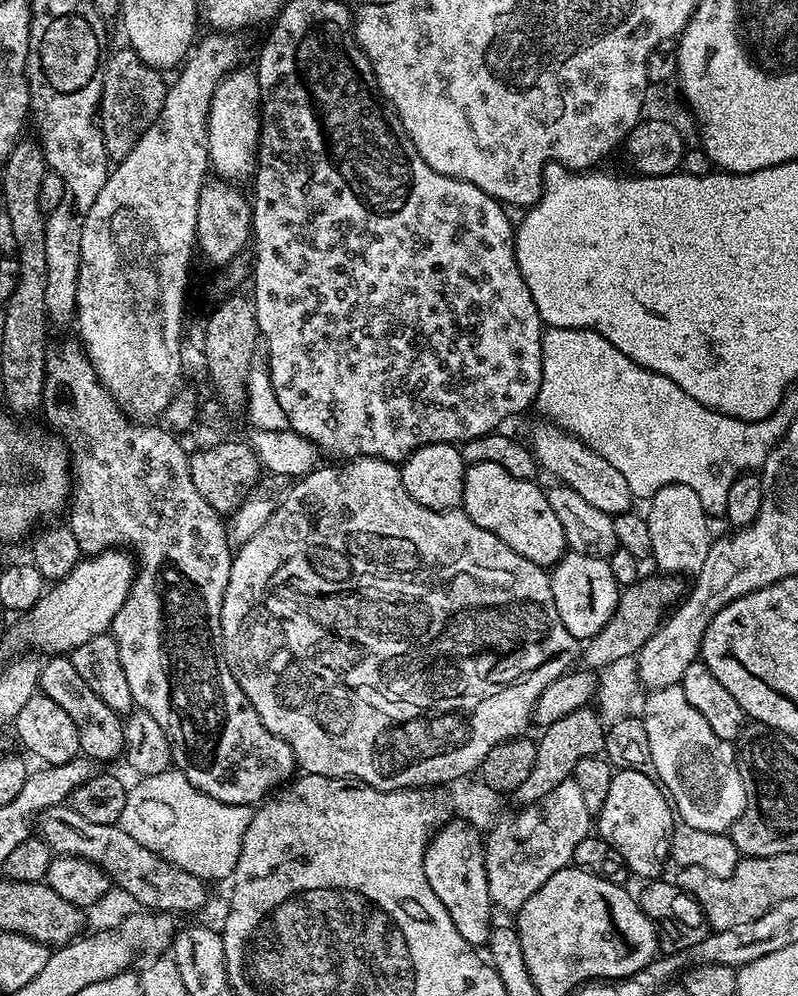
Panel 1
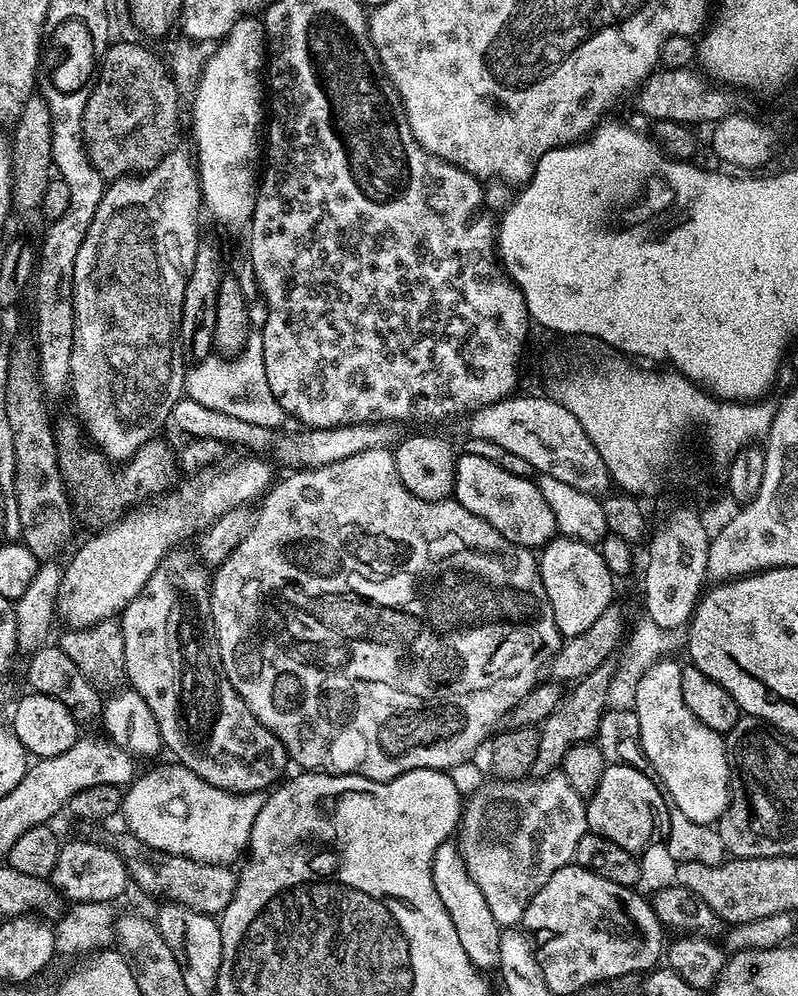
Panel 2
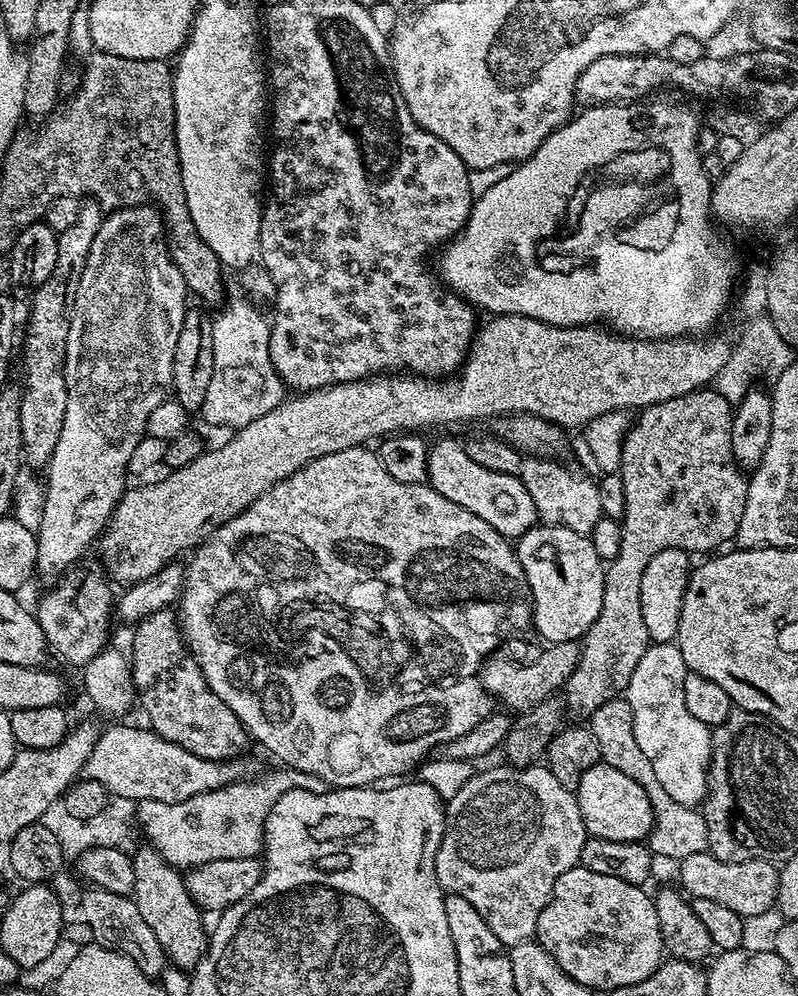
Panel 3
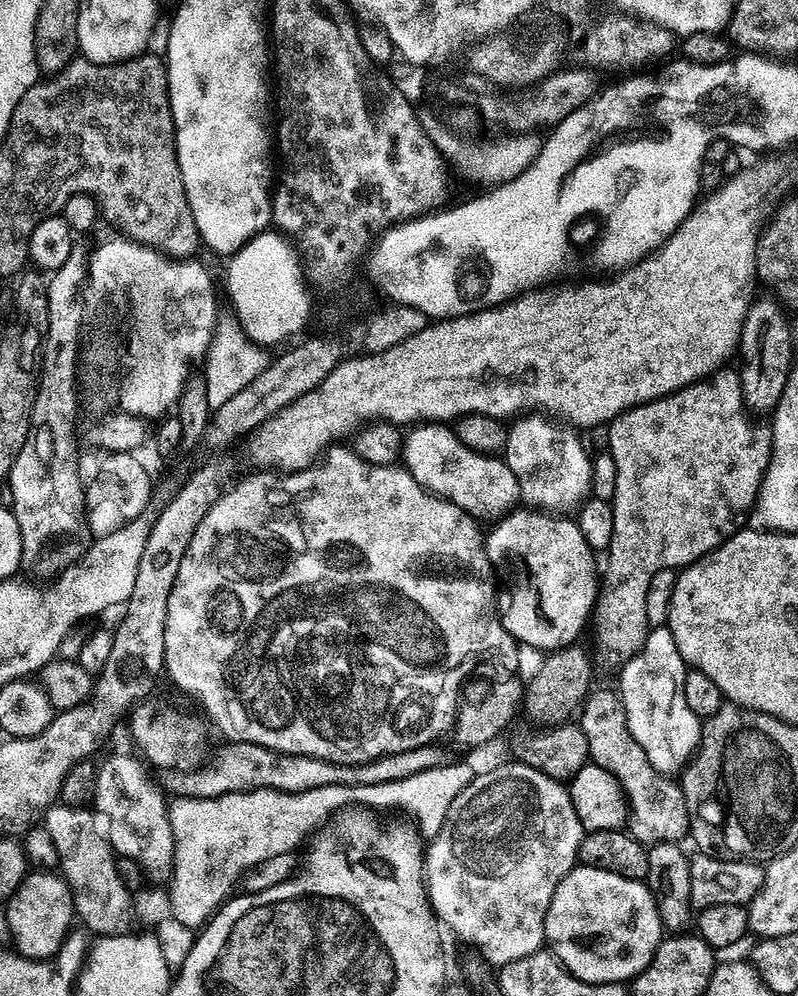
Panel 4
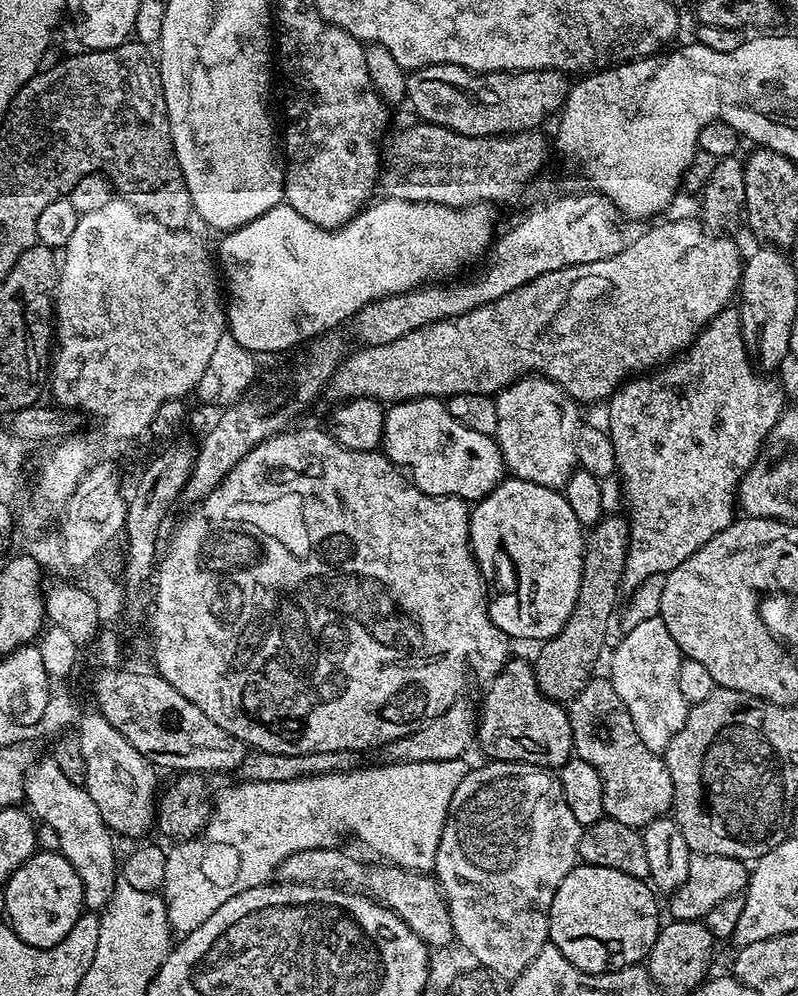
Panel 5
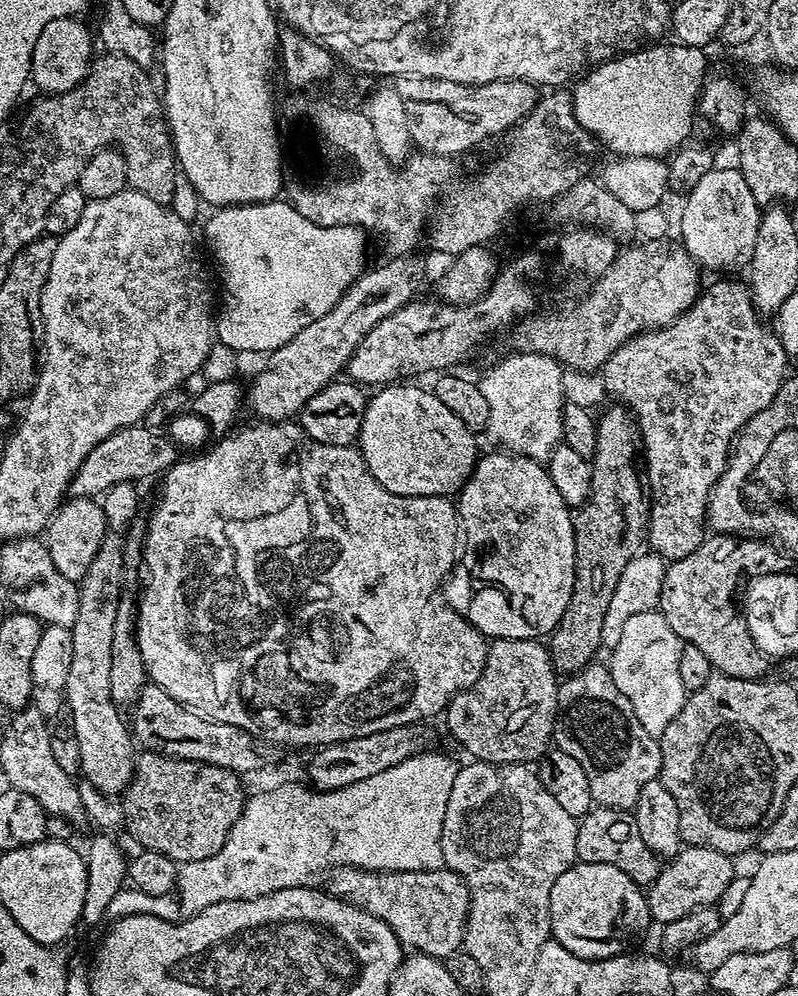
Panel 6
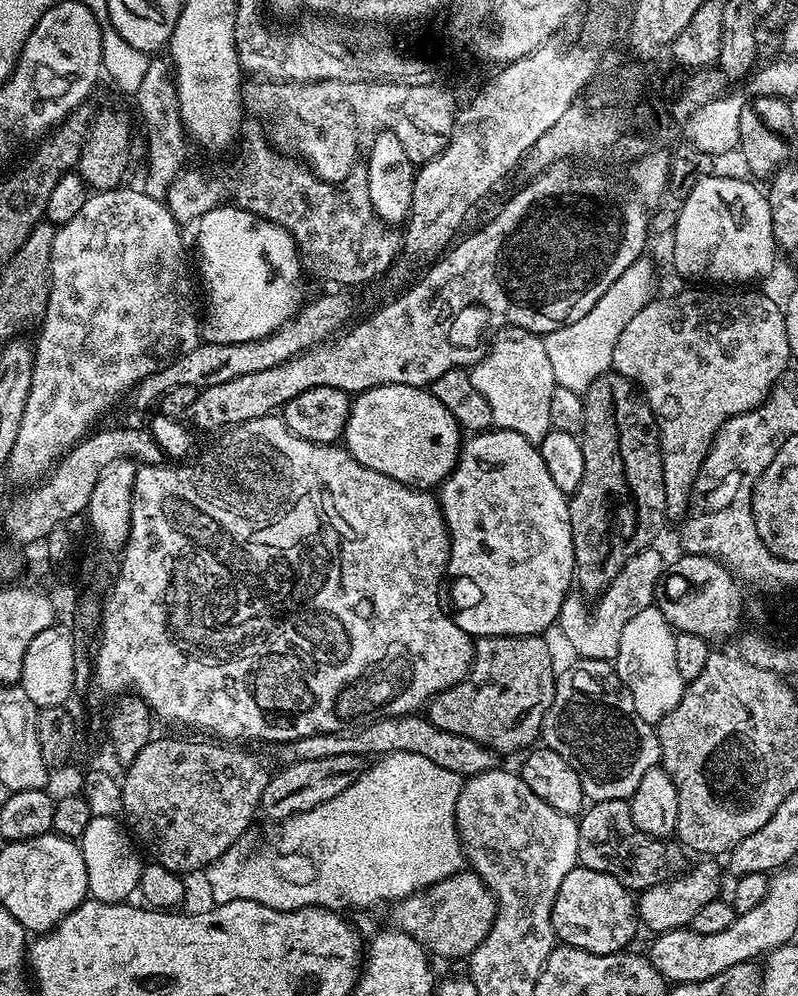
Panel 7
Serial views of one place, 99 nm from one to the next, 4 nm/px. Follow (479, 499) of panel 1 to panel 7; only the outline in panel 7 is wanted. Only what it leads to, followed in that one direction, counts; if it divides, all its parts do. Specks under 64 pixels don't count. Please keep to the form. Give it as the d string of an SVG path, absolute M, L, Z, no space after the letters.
M382 385L366 389L352 401L344 427L343 447L362 466L410 488L432 490L444 483L460 457L459 422L427 387Z

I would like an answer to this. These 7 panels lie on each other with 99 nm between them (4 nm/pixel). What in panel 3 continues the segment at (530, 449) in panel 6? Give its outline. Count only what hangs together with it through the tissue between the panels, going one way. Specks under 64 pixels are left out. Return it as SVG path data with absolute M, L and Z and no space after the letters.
M531 454L521 459L519 478L522 486L526 486L526 491L530 493L530 498L534 498L536 515L545 525L557 524L566 530L574 530L574 534L591 537L594 526L598 526L604 515L595 479L571 472L566 465L559 464L556 458Z

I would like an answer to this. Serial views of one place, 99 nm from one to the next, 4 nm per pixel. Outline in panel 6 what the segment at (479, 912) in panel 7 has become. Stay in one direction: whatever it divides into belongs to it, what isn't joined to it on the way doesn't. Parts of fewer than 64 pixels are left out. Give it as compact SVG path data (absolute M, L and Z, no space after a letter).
M342 866L332 869L327 880L329 896L345 900L358 910L366 910L366 914L374 914L374 918L394 930L405 949L437 958L449 958L461 951L464 928L468 925L470 894L464 879L449 868L421 872L367 872Z

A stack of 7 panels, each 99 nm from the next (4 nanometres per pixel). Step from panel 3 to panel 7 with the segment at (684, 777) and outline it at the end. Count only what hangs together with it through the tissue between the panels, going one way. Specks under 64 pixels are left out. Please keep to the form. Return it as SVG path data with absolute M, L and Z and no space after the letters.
M653 606L638 610L638 614L626 622L622 629L622 642L618 642L614 667L630 698L634 698L634 710L642 714L646 723L659 724L663 716L678 706L686 681L682 674L678 674L674 659L674 629L660 608Z

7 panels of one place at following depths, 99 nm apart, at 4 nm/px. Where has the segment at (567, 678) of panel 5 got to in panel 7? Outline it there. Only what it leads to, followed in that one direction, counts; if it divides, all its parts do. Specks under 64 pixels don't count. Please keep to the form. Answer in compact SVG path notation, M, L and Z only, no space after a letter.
M611 370L590 382L584 397L584 426L578 435L586 470L575 495L582 498L596 488L600 508L584 508L580 498L568 501L574 538L575 587L585 597L598 598L642 549L649 547L666 517L662 482L660 432L643 395L631 380Z

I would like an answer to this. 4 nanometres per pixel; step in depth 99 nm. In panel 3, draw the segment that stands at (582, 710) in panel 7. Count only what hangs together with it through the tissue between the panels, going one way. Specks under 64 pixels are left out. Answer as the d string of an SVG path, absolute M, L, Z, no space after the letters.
M617 698L598 706L590 717L590 727L594 738L598 738L598 750L603 763L614 766L614 770L622 770L622 774L630 774L646 790L652 807L652 832L648 835L647 845L653 857L665 856L668 860L679 862L690 858L690 854L708 851L708 831L703 811L682 806L682 802L674 802L662 782L654 775L654 766L646 754L642 754L638 746L638 738L634 734L634 714L630 710L630 702L626 698Z

